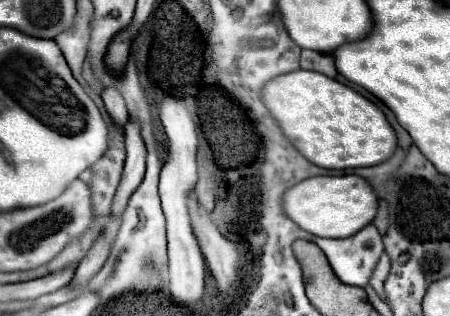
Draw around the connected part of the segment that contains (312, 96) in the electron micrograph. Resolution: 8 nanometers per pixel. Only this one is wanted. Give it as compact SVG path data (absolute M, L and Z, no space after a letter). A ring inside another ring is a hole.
M293 71L263 87L263 103L289 141L315 165L325 169L373 167L397 149L397 135L385 113L355 89L317 71Z

